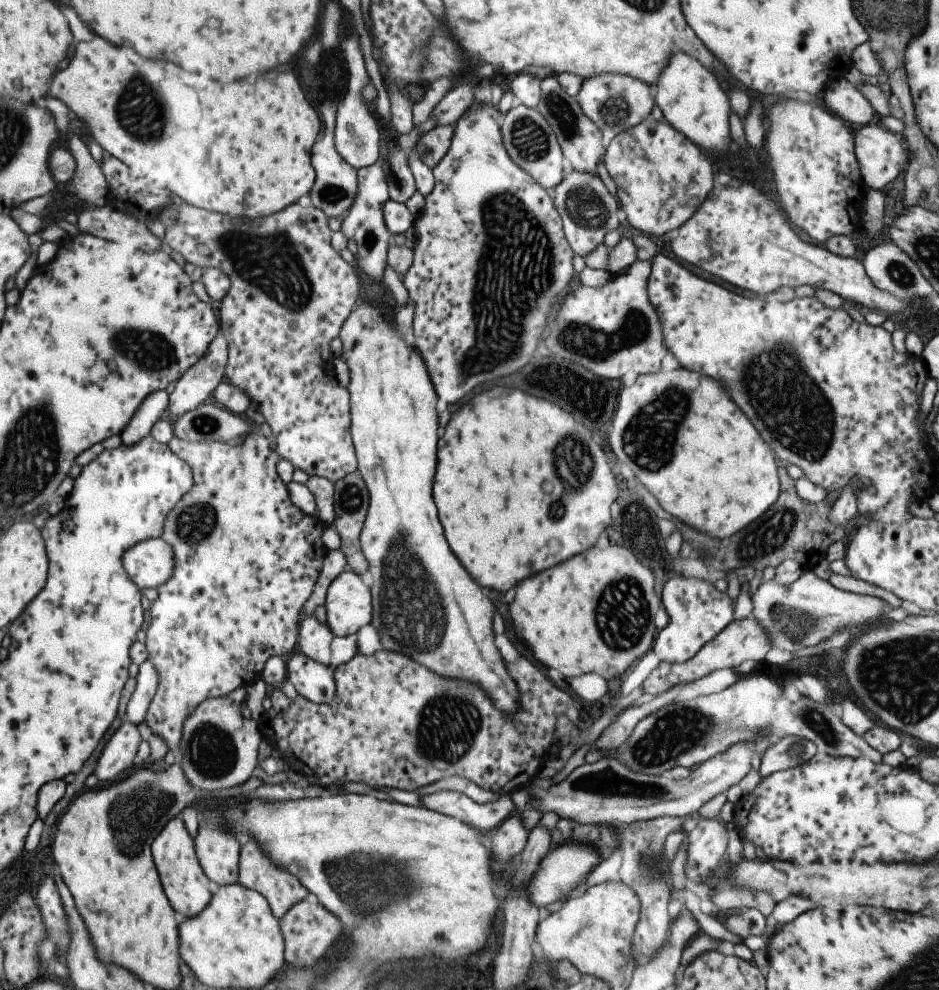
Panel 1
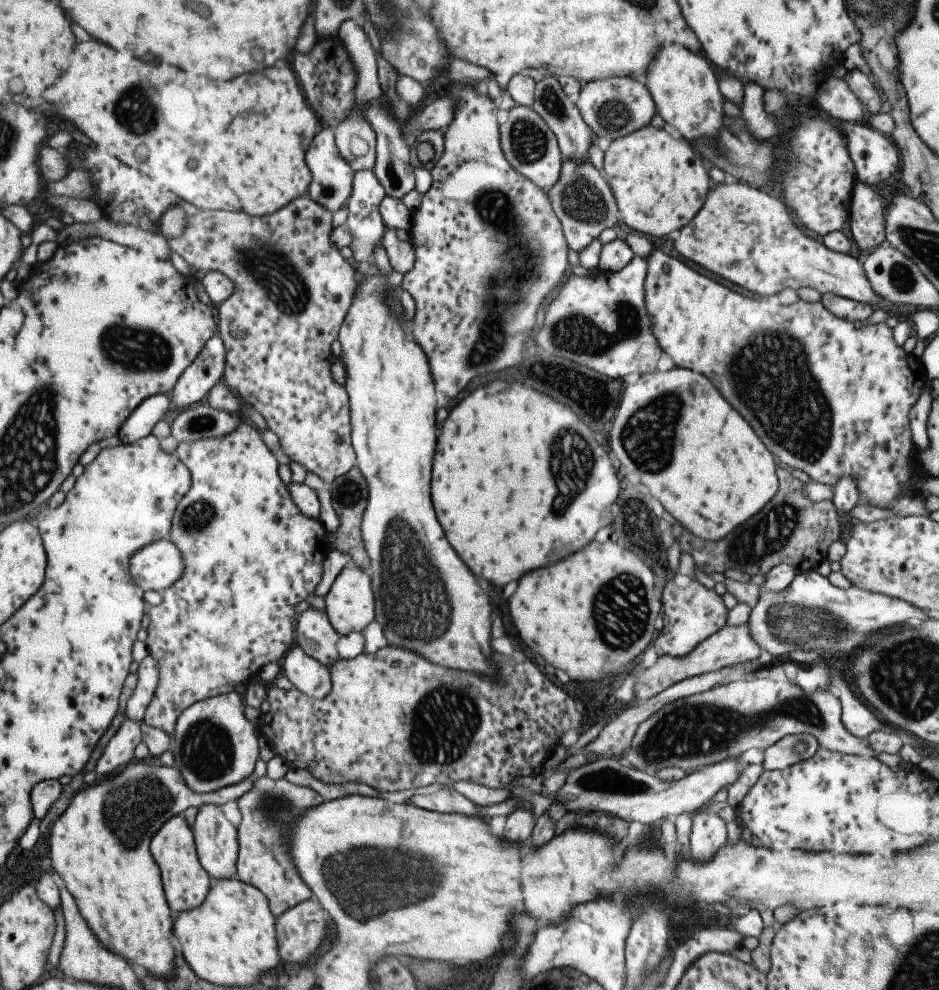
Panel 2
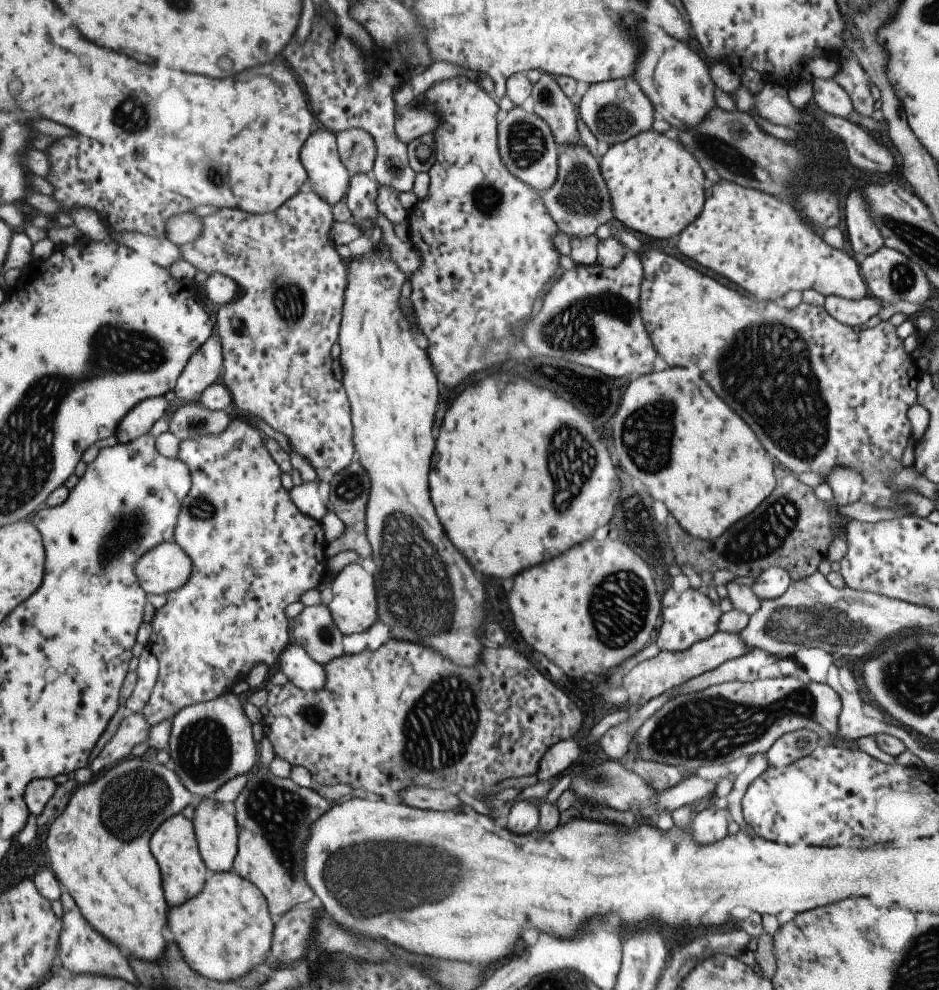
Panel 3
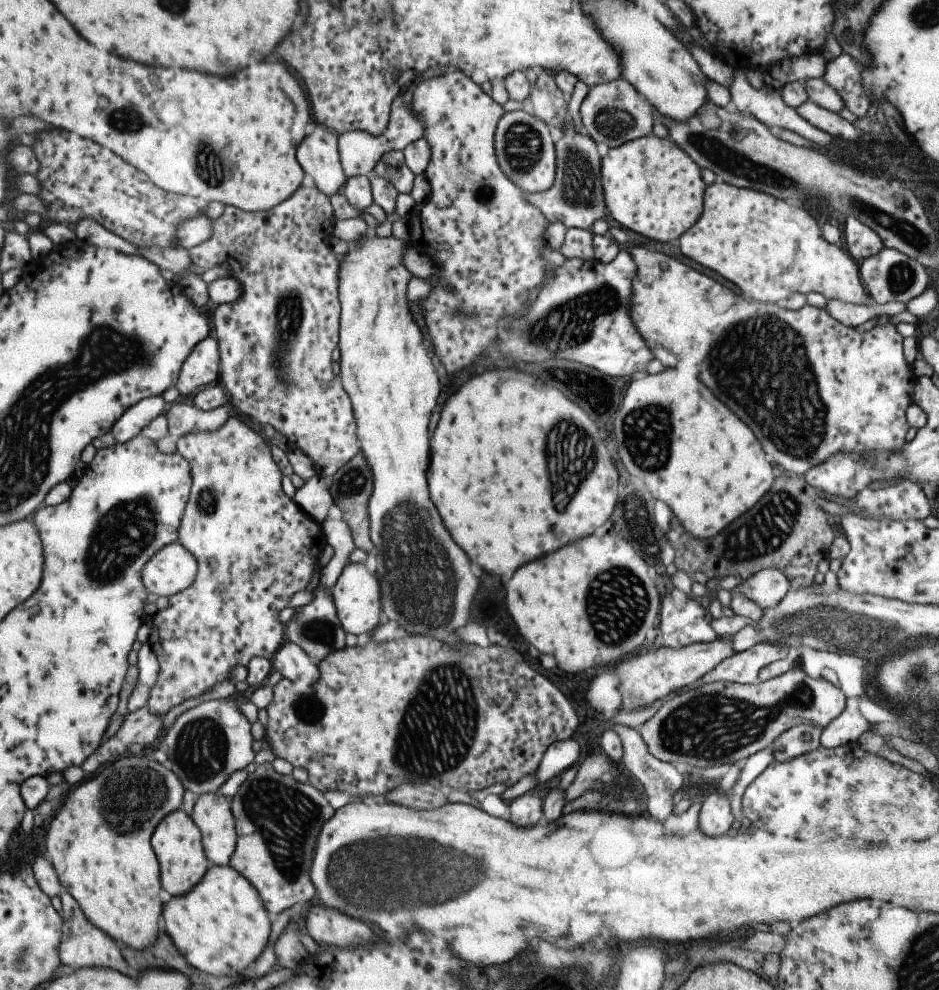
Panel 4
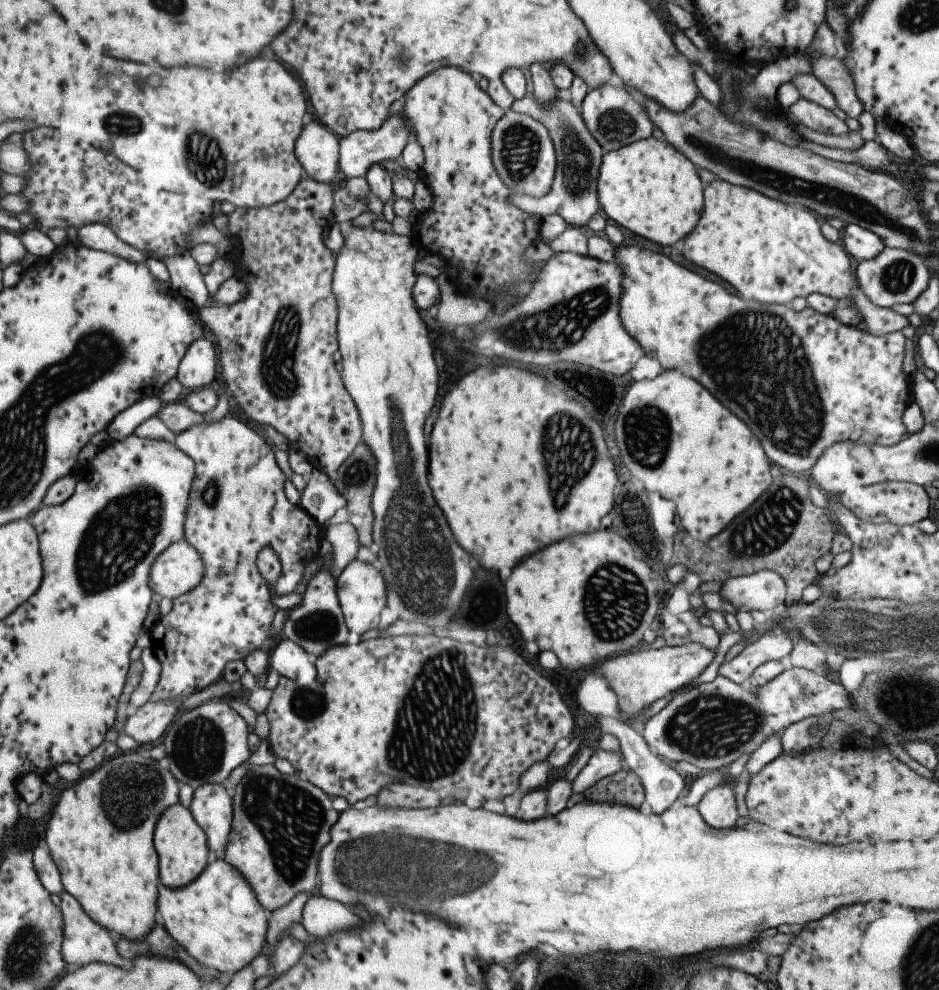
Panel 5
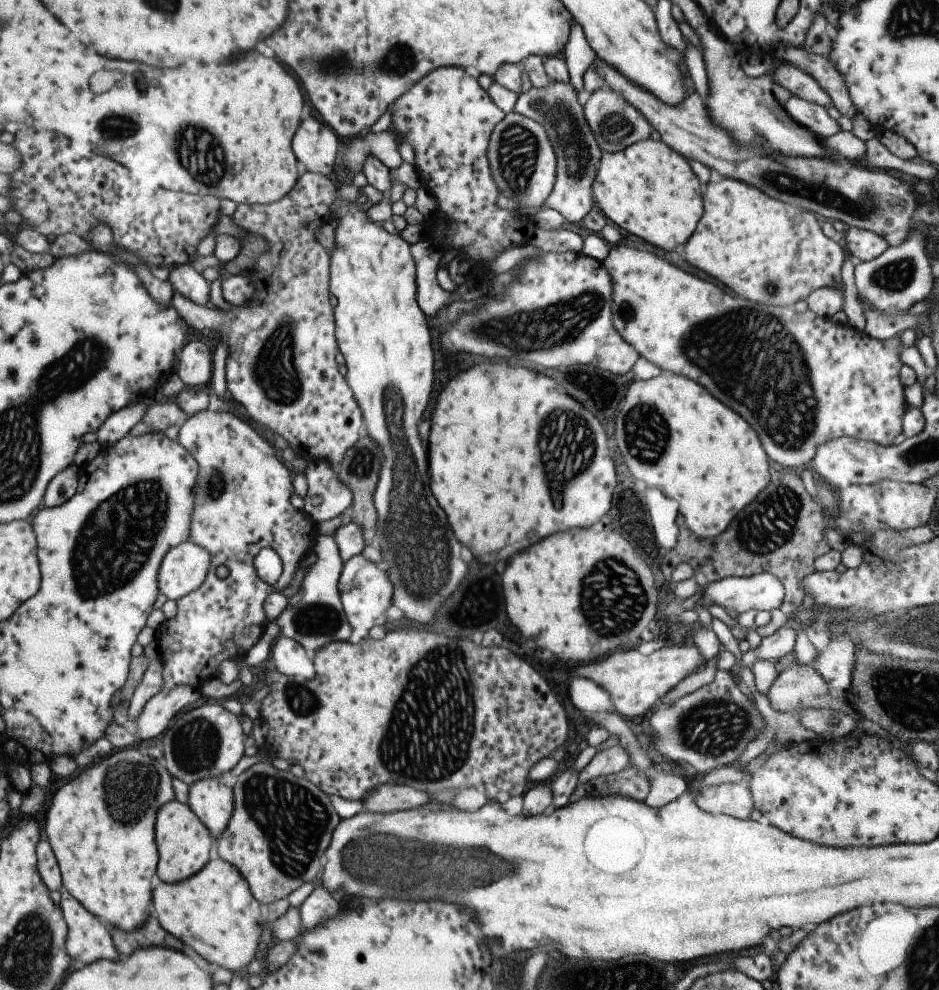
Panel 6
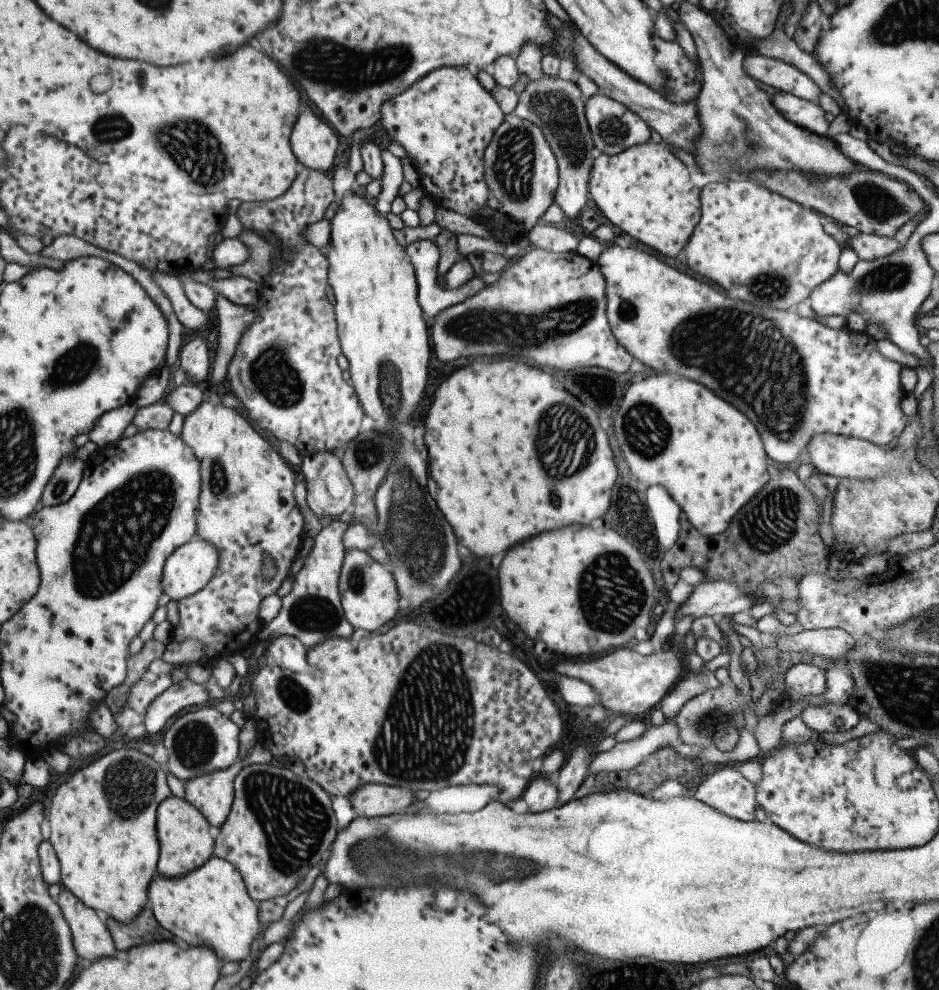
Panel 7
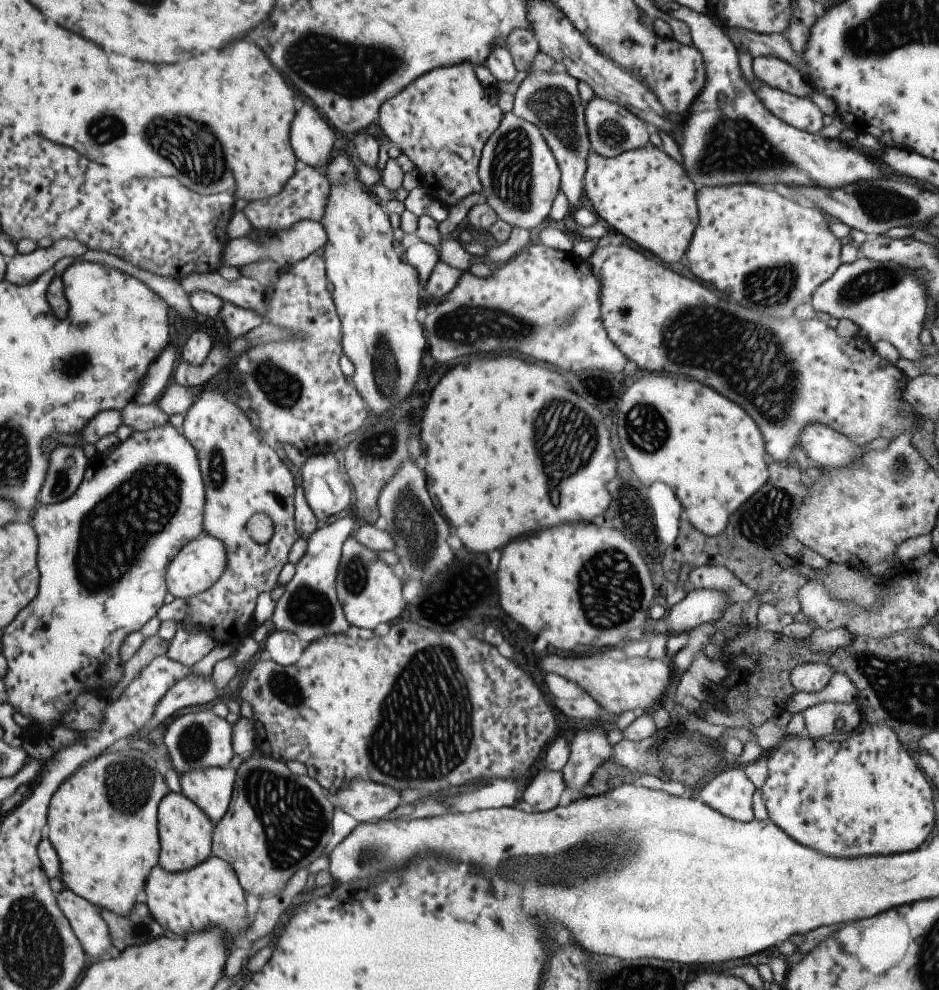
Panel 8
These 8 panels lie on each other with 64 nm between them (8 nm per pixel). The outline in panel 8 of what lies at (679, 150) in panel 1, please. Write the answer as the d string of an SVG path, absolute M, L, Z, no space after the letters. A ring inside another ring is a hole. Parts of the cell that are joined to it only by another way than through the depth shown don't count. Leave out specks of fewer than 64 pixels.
M651 144L624 151L615 157L603 157L594 152L586 159L584 175L584 196L593 206L593 211L613 230L621 233L629 241L654 254L665 264L673 264L686 252L689 240L698 223L696 188L687 172L661 148Z

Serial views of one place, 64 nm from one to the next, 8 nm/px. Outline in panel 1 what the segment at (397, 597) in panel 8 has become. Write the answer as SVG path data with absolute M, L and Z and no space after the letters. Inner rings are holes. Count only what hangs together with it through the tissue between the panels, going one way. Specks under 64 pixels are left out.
M348 568L329 584L323 606L327 628L334 637L355 634L371 622L370 588L365 586L359 574Z

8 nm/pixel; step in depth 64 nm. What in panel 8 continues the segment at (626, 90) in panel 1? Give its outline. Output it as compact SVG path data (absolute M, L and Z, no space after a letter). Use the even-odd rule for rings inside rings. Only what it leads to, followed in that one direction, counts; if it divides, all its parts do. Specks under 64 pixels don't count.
M593 96L584 104L584 122L591 151L603 157L615 157L624 151L648 145L650 129L625 108Z

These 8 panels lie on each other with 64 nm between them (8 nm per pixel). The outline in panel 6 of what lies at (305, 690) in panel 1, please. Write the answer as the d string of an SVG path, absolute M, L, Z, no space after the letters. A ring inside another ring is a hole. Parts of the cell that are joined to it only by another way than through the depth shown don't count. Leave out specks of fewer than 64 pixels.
M287 637L278 638L273 647L269 648L269 660L274 670L288 675L298 684L314 676L310 657L299 642Z

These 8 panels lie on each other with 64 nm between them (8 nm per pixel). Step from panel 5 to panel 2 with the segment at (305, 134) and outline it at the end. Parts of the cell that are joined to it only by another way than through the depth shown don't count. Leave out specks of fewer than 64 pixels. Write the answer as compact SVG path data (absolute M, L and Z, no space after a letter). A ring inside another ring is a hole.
M327 126L322 127L315 134L315 138L309 144L309 150L305 154L305 160L307 160L307 170L311 173L311 180L306 190L309 198L331 213L339 210L341 206L346 204L347 198L349 198L354 172L337 152L334 142L334 129Z

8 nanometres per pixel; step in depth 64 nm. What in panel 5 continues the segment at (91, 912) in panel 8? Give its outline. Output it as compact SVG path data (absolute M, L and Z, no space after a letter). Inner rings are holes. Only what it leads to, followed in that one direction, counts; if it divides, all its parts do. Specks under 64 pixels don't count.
M62 890L58 895L60 898L58 908L63 920L60 952L64 962L77 964L79 967L89 964L89 962L105 962L105 964L113 964L113 966L125 966L125 960L119 956L115 943L109 937L109 931L101 928L97 922L89 920L89 916L83 914L83 909L79 902L70 894Z

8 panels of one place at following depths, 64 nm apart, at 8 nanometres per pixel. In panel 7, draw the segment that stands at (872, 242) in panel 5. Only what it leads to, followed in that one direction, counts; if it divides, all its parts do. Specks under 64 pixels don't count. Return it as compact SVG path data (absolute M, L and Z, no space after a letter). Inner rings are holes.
M859 233L853 238L846 238L846 240L851 250L857 254L857 258L867 261L885 258L903 246L894 237L885 238L865 233Z

